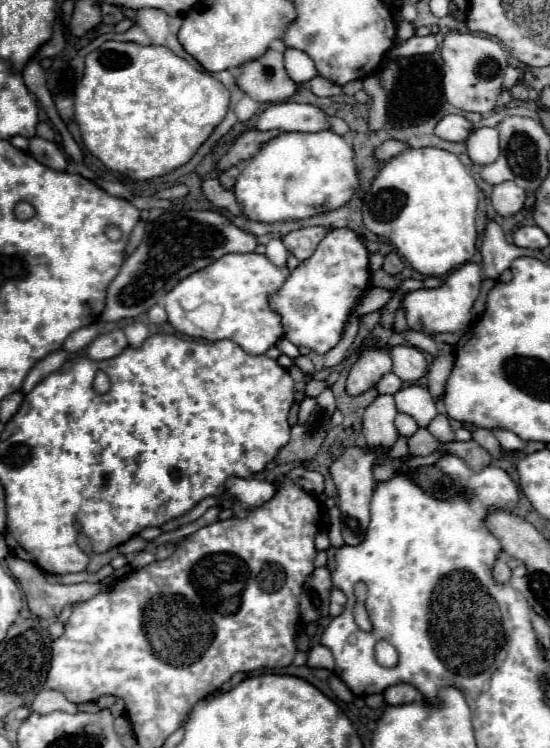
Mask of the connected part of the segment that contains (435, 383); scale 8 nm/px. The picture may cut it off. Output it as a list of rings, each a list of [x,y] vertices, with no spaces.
[[[442,345],[440,355],[434,359],[430,371],[428,371],[428,391],[434,401],[438,401],[444,395],[444,385],[454,367],[454,347]]]

